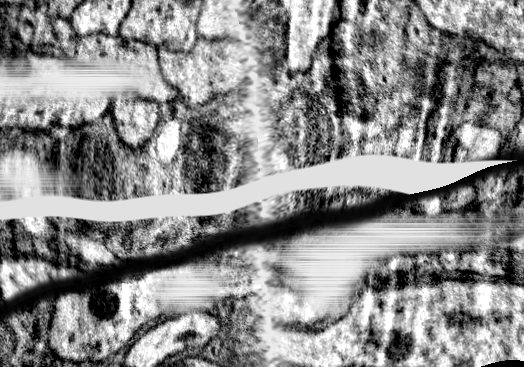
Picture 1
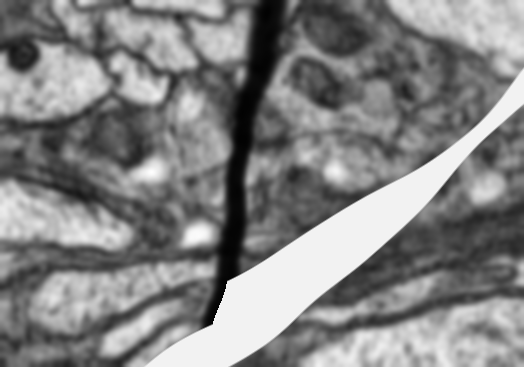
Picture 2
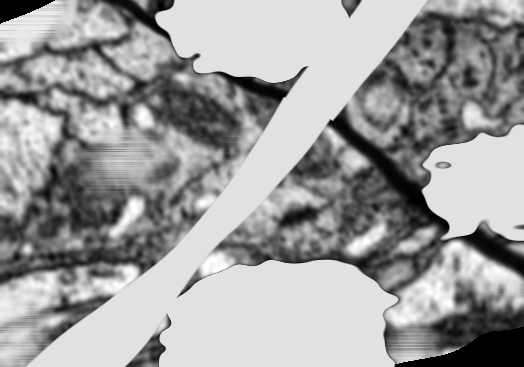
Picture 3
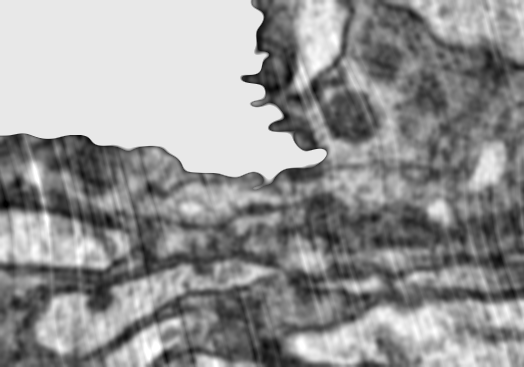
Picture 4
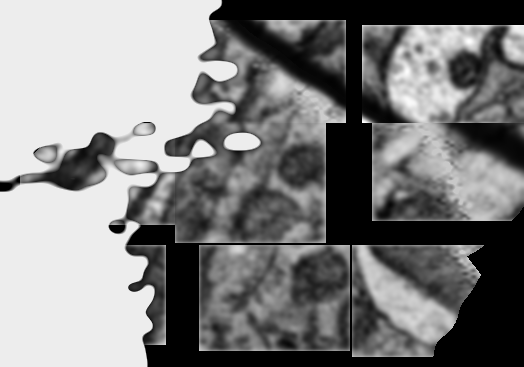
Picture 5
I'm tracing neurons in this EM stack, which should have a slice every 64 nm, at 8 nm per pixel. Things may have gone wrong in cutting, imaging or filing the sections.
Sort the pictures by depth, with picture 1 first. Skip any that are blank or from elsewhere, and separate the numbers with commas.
1, 4, 3, 2, 5

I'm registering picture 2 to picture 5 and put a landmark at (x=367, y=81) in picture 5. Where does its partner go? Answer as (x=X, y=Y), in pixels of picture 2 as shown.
(x=88, y=131)

